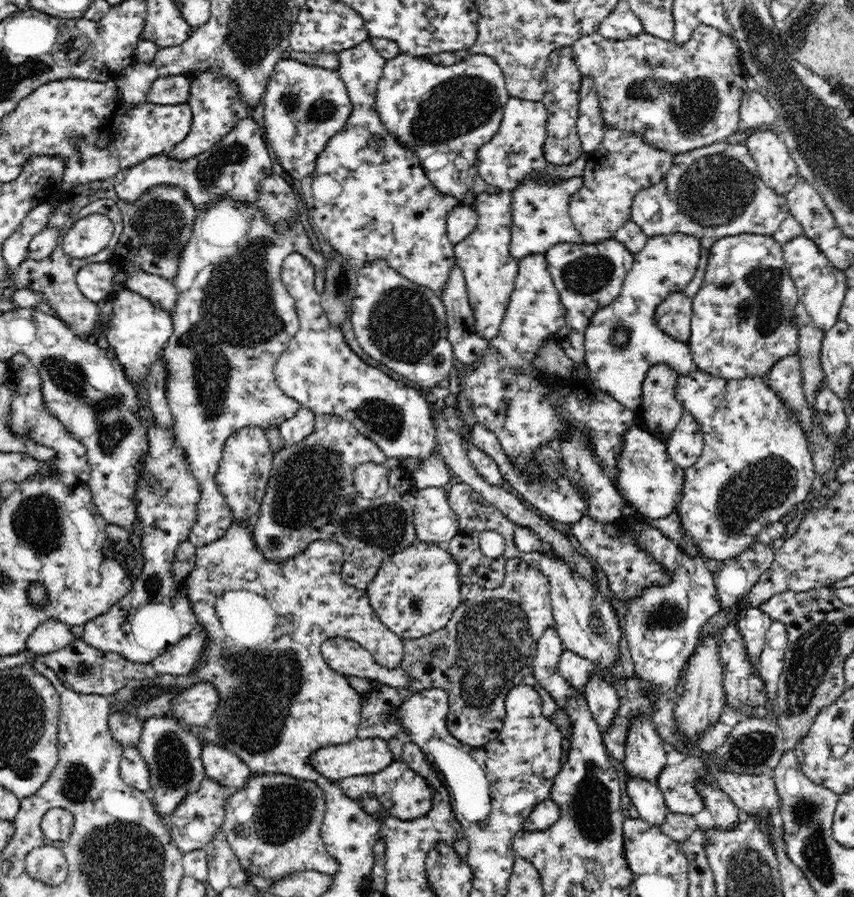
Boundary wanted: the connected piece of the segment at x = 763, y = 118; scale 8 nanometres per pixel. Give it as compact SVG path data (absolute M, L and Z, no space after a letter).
M756 87L746 92L745 99L740 103L740 120L747 131L753 131L766 124L773 126L776 116L777 112Z

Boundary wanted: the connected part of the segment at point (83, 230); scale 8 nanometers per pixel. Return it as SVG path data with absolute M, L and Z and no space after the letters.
M92 213L76 221L66 232L59 247L61 256L84 259L98 254L108 246L114 234L113 222L108 216Z

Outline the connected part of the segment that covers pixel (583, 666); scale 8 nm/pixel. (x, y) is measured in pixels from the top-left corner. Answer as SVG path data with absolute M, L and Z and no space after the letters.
M564 649L557 664L558 672L566 679L576 694L586 694L586 684L591 674L597 672L596 665L582 659L576 653Z

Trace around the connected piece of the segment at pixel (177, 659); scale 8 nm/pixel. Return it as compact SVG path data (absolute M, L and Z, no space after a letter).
M198 627L194 632L178 641L168 652L157 656L151 663L158 674L182 676L196 667L204 652L204 628Z

